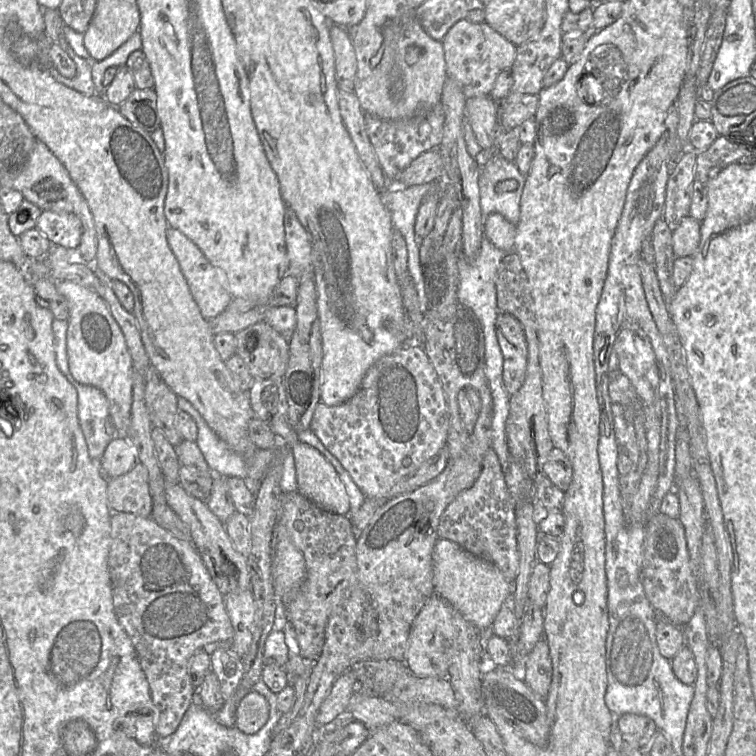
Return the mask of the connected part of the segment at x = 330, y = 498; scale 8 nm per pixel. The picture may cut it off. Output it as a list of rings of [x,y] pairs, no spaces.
[[[297,442],[292,447],[297,491],[330,512],[346,515],[349,498],[332,464],[314,447]]]

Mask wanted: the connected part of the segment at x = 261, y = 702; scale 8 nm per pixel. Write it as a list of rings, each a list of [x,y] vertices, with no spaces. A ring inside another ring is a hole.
[[[249,690],[236,706],[234,726],[245,734],[253,734],[263,726],[267,714],[265,698],[258,692]]]

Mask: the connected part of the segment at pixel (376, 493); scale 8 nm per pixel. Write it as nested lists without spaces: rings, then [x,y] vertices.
[[[408,344],[376,361],[365,373],[357,392],[346,402],[337,406],[327,406],[319,401],[311,419],[310,430],[317,436],[324,447],[339,461],[365,497],[382,498],[388,494],[390,489],[399,480],[414,473],[446,445],[449,422],[449,412],[441,383],[422,345]]]

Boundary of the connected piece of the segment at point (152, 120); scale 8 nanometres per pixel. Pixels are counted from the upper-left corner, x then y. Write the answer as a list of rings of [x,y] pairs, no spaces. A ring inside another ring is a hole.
[[[135,88],[129,97],[118,106],[118,110],[131,123],[148,133],[160,127],[157,95],[153,88]]]

